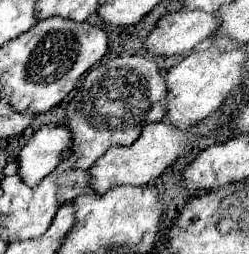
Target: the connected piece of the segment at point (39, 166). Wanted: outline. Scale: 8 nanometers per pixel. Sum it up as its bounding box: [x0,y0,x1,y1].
[18,125,72,187]

